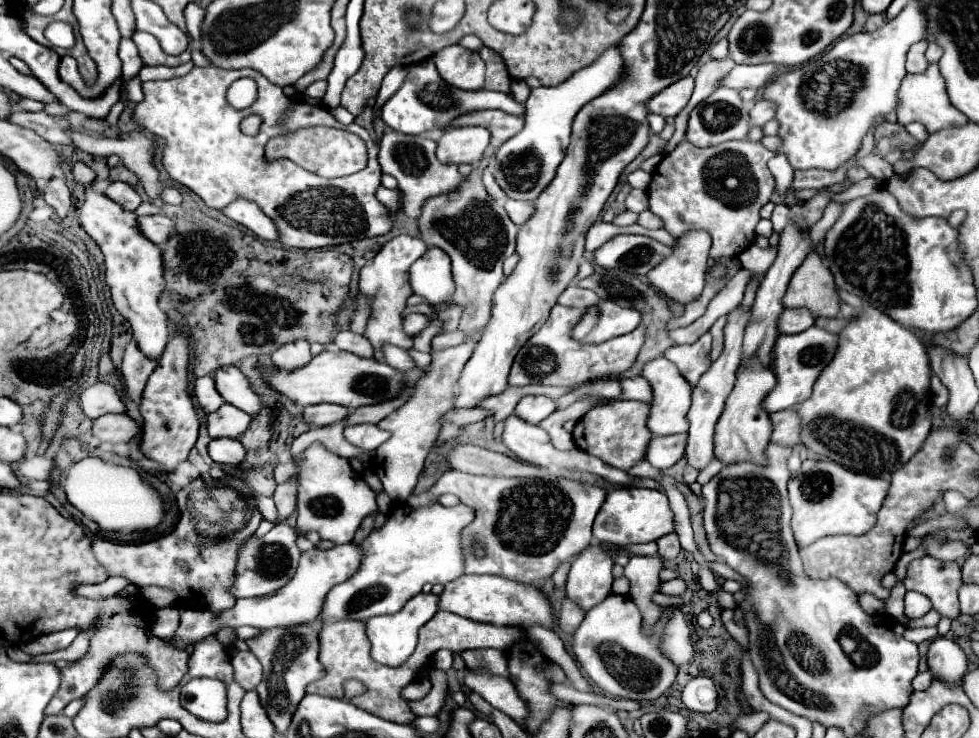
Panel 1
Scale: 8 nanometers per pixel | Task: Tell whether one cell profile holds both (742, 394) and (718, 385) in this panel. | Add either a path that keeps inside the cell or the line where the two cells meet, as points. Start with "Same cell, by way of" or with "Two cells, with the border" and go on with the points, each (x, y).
Two cells, with the border (715, 458), (713, 443), (715, 427), (724, 411), (725, 401), (734, 389), (736, 374), (741, 363)

